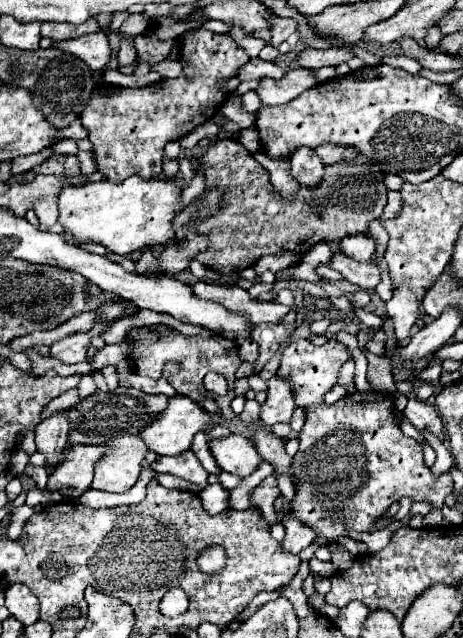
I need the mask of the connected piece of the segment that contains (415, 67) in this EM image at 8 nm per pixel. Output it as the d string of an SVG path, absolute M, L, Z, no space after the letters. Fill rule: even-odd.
M405 55L385 56L380 59L381 59L382 64L387 64L395 68L404 69L411 74L416 75L417 72L421 70L421 66L416 60L406 57Z

